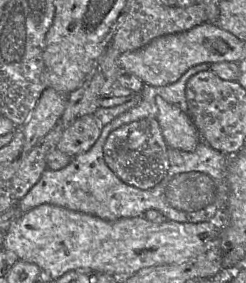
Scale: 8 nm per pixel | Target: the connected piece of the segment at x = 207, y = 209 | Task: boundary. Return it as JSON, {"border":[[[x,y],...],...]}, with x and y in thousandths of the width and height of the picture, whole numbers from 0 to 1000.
{"border":[[[451,442],[411,459],[386,509],[346,541],[293,555],[256,597],[183,601],[159,640],[89,696],[69,731],[93,749],[175,721],[240,728],[431,781],[581,767],[598,742],[638,742],[687,781],[821,788],[878,774],[890,746],[923,728],[923,551],[817,505],[785,537],[683,523],[687,601],[626,664],[573,671],[488,640],[435,590],[419,519],[451,466]]]}

